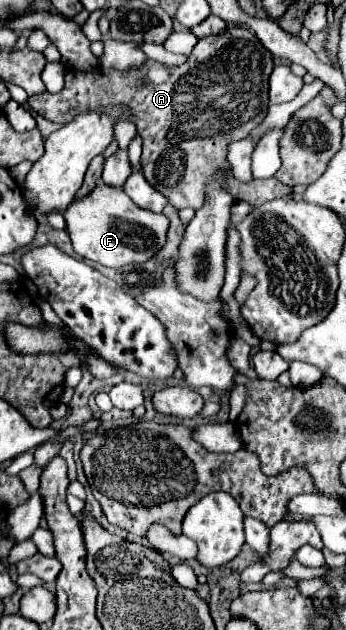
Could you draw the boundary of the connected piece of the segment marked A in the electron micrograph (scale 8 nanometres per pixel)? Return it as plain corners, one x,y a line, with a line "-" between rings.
230,25
224,33
200,39
190,59
176,69
148,59
142,69
130,69
126,73
106,73
102,69
92,73
68,71
66,85
60,93
40,93
28,99
28,105
40,117
58,125
66,125
84,109
128,105
132,117
136,117
134,123
144,145
142,173
176,209
200,209
204,205
206,185
220,169
226,173
228,193
256,207
278,197
290,197
292,189
276,177
252,179
250,183
236,181
230,173
226,147
236,139
244,139
262,123
268,109
268,77
272,69
272,53
260,43
256,33

